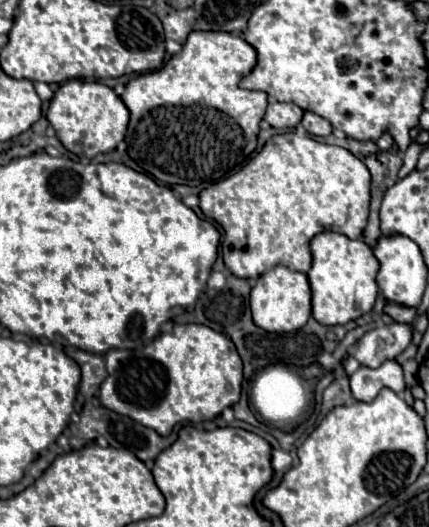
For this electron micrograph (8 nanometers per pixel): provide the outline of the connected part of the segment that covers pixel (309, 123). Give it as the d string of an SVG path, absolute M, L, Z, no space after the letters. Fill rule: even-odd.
M310 111L304 113L304 117L302 117L302 127L304 127L308 133L318 135L318 137L326 137L326 135L332 133L332 125L330 125L324 117L320 117L320 115L316 115L316 113L310 113Z

